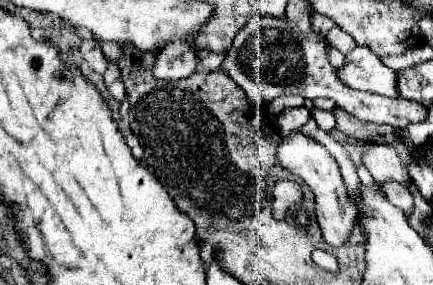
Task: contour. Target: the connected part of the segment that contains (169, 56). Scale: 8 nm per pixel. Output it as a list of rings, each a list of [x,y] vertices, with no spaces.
[[[174,41],[158,53],[152,71],[156,79],[182,79],[186,75],[192,75],[198,63],[198,51],[194,51],[194,47],[188,41]]]

